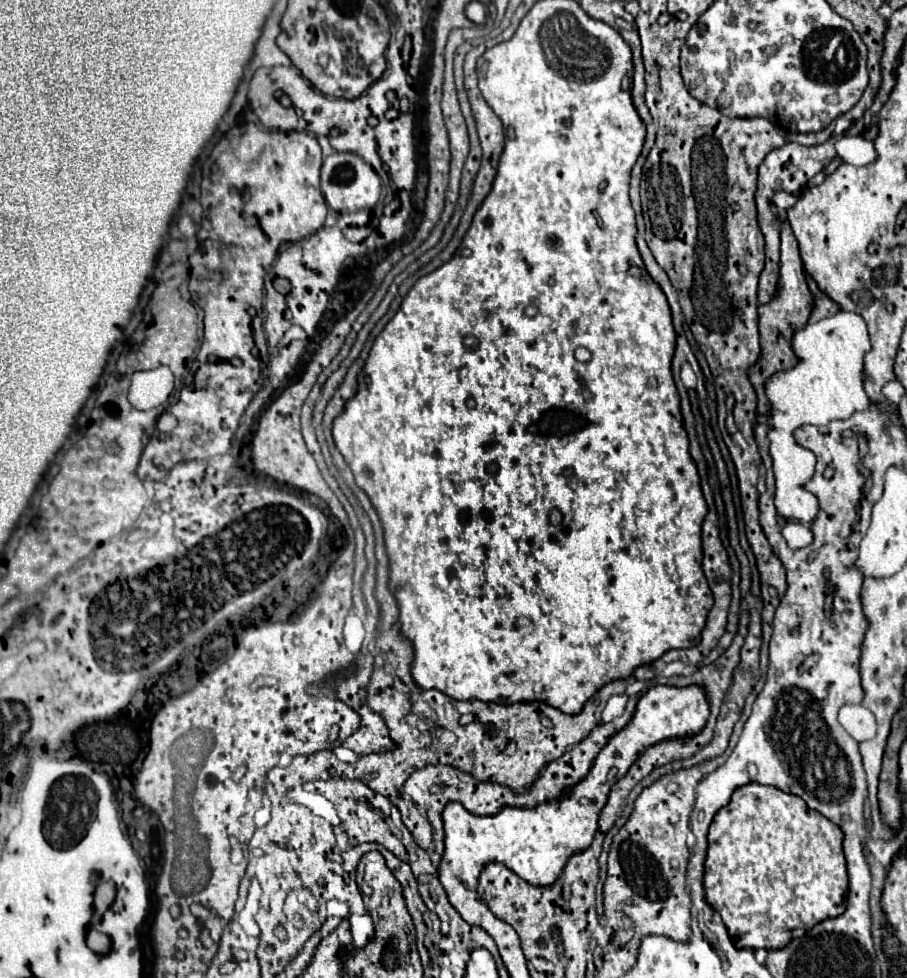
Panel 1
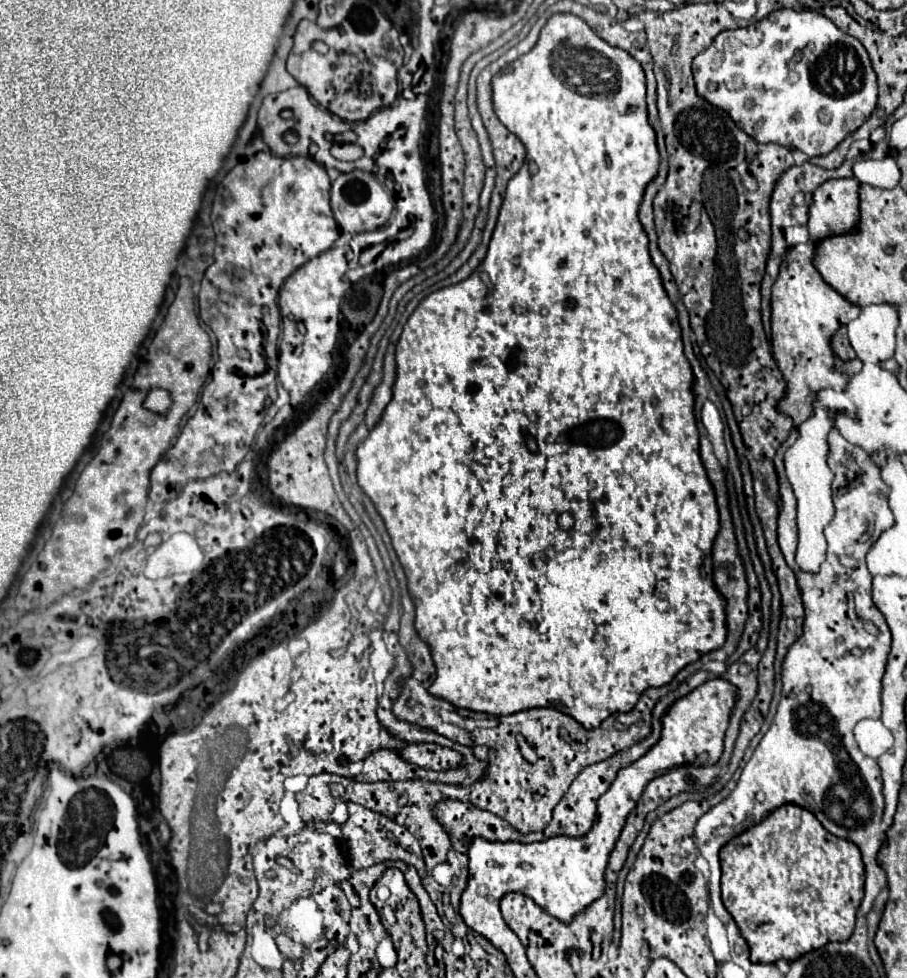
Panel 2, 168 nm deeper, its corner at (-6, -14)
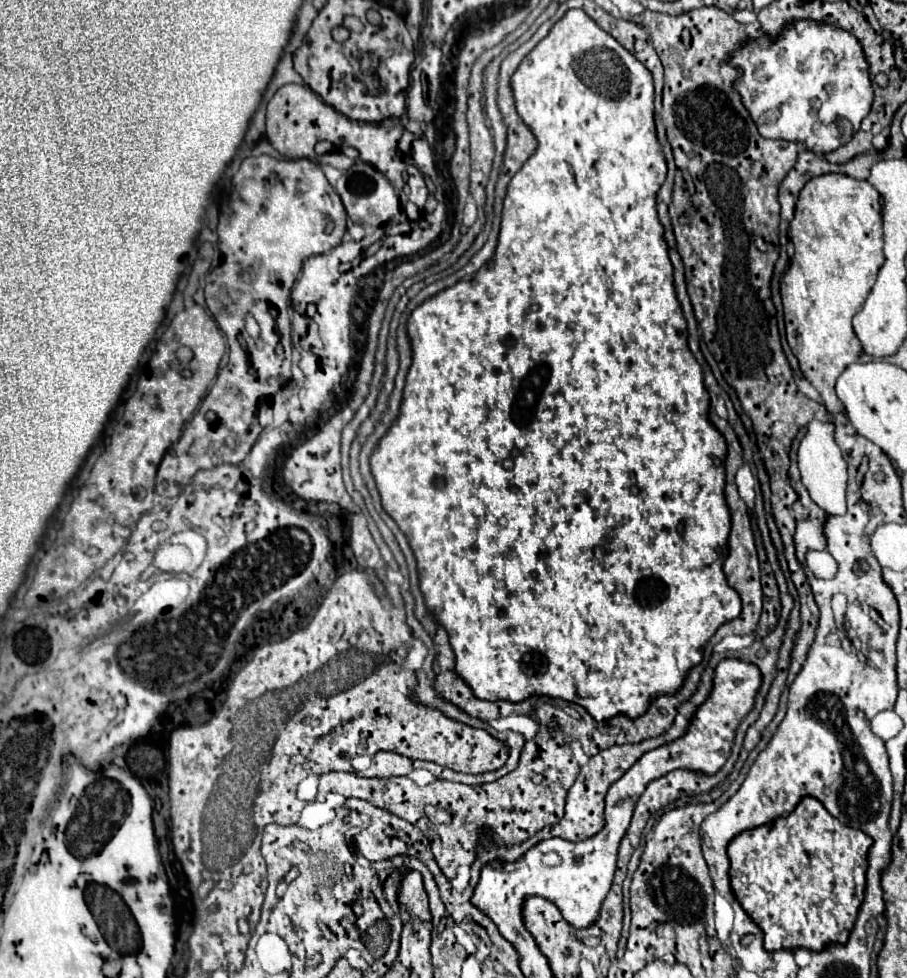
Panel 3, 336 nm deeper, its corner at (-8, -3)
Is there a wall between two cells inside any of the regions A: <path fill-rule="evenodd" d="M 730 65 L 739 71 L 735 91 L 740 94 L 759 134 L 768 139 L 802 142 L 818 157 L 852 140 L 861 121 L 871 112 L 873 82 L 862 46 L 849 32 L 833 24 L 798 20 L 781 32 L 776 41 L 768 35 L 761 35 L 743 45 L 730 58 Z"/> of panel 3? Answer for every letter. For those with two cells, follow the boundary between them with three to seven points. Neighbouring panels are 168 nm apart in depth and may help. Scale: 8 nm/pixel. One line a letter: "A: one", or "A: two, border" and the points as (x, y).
A: one

